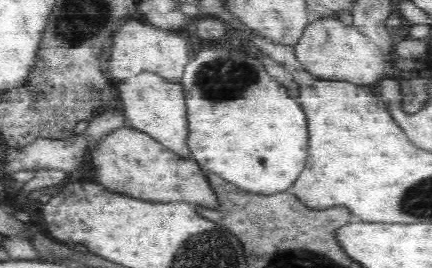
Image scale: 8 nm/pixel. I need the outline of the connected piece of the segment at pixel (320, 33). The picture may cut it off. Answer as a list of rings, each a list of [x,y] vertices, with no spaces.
[[[324,16],[303,29],[293,45],[301,68],[318,79],[346,80],[372,85],[382,78],[388,56],[354,25],[345,26],[336,16]]]

